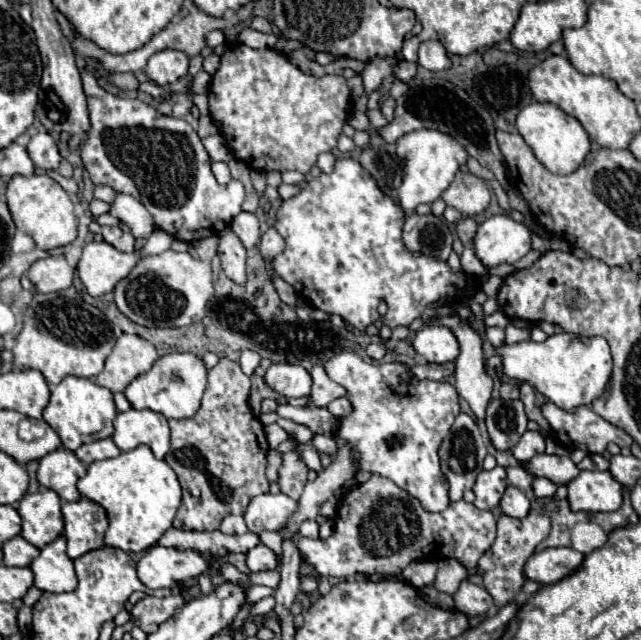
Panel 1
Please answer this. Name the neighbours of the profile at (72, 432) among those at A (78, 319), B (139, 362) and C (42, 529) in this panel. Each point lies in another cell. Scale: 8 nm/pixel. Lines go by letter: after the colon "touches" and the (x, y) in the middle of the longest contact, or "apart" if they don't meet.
A: touches (72, 375)
B: touches (102, 386)
C: apart

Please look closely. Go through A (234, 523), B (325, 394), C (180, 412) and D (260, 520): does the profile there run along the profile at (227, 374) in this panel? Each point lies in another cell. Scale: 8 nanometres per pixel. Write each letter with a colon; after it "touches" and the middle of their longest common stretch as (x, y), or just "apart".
A: touches (226, 516)
B: apart
C: touches (200, 401)
D: touches (251, 498)

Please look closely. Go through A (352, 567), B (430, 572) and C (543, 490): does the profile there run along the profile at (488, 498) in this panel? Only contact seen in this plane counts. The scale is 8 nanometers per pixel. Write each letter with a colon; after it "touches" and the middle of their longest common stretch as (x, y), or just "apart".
A: touches (482, 508)
B: apart
C: apart

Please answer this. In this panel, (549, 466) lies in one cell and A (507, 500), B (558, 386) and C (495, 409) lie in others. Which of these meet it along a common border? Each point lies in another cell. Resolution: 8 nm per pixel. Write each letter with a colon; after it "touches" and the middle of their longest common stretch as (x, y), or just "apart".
A: apart
B: apart
C: apart

